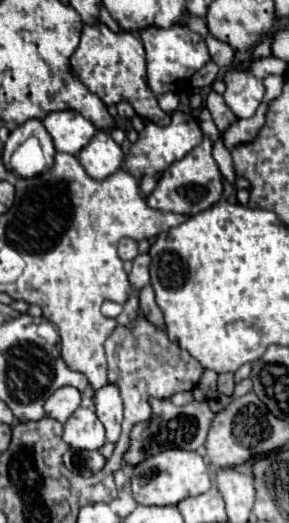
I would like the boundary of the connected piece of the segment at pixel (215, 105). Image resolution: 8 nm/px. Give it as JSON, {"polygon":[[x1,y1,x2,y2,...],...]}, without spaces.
{"polygon":[[216,91,210,92,208,99,206,99,206,105,208,105,208,109,212,113,212,119,214,119,216,127,220,129,220,133,224,133,226,127,236,121,236,117,230,113,230,109,228,109,223,96,216,93]]}

